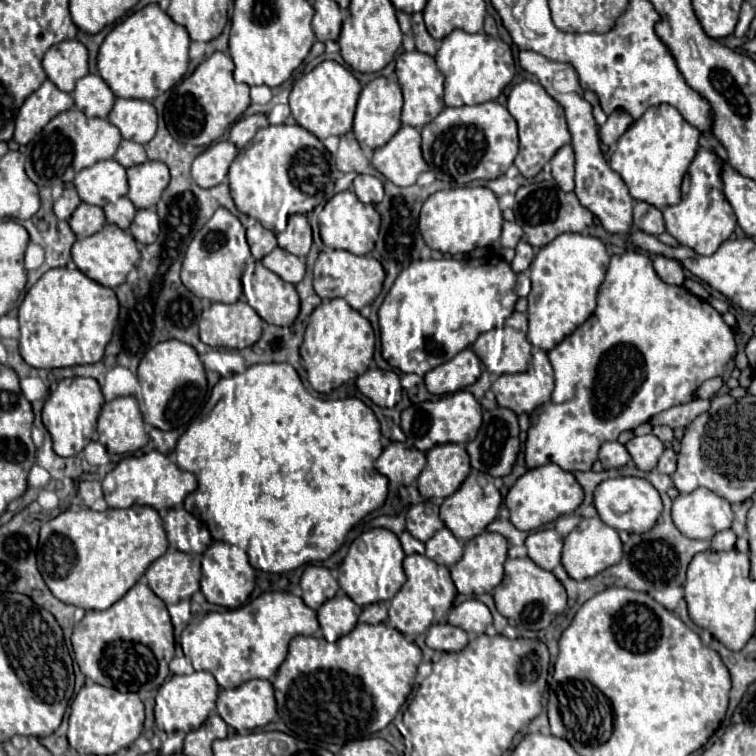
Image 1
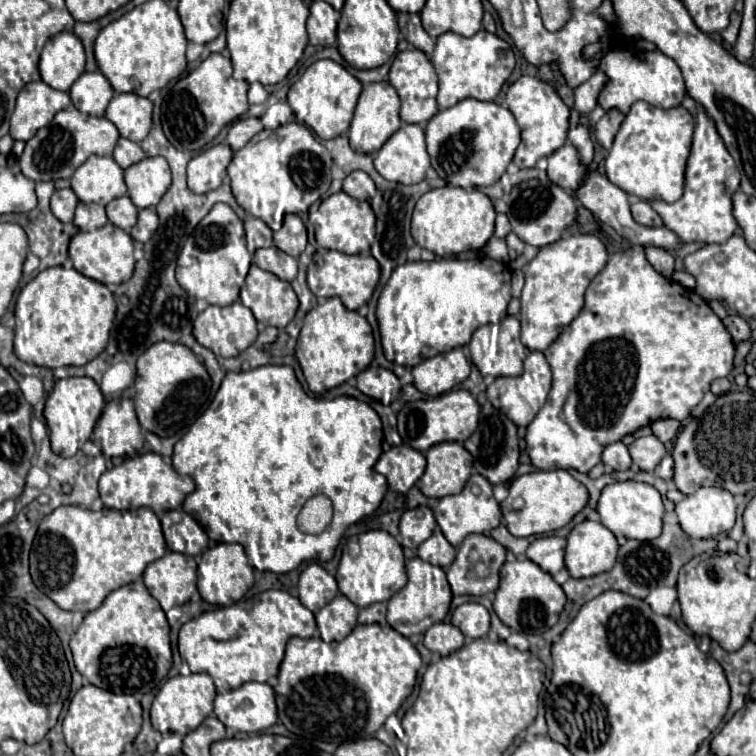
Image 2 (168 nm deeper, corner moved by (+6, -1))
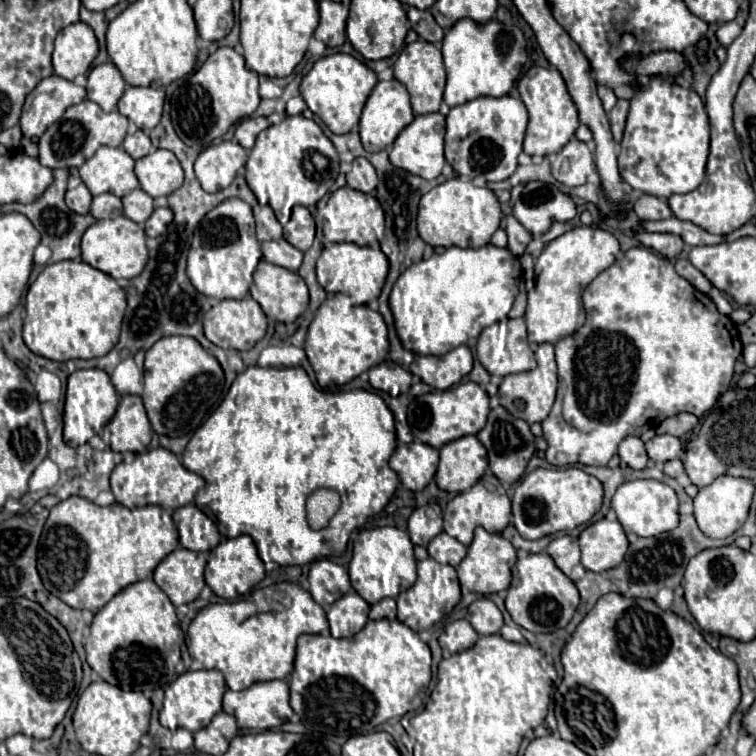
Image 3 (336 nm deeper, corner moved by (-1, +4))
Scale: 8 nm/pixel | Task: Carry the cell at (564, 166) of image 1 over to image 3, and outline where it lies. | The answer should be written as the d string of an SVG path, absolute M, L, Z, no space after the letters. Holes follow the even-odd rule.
M572 138L558 154L550 158L552 162L552 176L562 182L564 186L582 186L590 172L594 172L594 158L590 166L590 148L586 142Z

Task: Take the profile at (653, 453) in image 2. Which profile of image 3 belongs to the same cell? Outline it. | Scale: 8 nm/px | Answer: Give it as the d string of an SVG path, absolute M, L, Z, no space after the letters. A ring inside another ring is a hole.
M670 434L654 436L652 440L646 442L646 452L648 452L650 460L656 464L664 464L672 458L678 458L680 450L682 450L680 440L676 436L670 436Z

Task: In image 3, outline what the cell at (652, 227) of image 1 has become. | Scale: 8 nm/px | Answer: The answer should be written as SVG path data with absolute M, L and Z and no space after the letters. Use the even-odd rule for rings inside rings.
M642 194L636 198L634 212L640 220L662 220L672 216L672 210L668 208L666 200L650 196L650 194Z

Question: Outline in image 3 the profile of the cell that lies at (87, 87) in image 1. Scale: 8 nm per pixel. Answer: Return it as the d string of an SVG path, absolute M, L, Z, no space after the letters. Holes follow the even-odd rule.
M106 62L90 70L88 84L86 84L86 98L96 102L104 112L112 112L124 88L126 82L118 72L118 68L112 62Z

